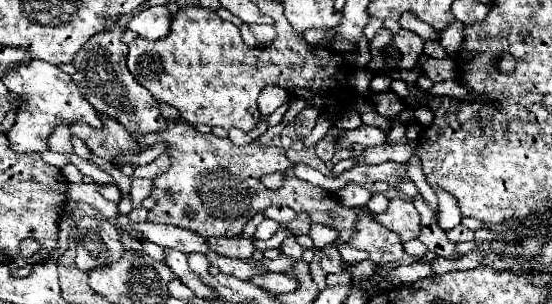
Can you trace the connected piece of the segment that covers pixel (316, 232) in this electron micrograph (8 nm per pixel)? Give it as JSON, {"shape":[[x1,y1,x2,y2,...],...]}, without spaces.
{"shape":[[311,225,309,237,313,239,313,249,323,251,325,245,329,245,337,239,337,231,331,227,325,227,325,225]]}

